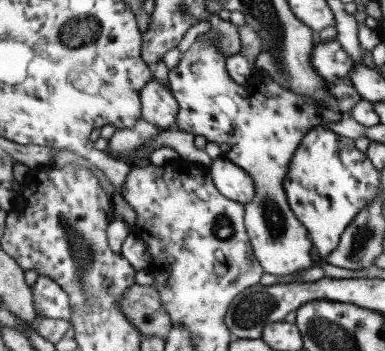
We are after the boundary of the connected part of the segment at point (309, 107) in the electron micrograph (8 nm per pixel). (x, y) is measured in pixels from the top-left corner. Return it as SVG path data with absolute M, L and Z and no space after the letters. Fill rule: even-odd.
M210 29L208 32L198 35L194 43L181 55L178 64L168 70L168 83L178 105L173 127L204 136L207 142L213 141L218 145L220 155L250 176L250 180L254 184L253 196L248 203L243 203L243 226L253 254L261 265L263 273L276 277L295 274L311 267L310 249L313 247L313 243L307 235L306 228L294 217L289 208L282 183L288 162L301 139L307 131L310 131L310 128L320 124L321 117L318 115L318 109L323 107L314 103L310 97L306 99L306 97L296 95L296 93L276 85L270 77L262 74L256 73L245 84L234 83L228 77L225 59L214 47L213 41L216 41L216 34Z

